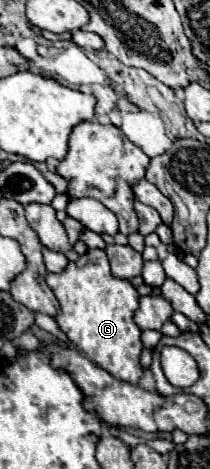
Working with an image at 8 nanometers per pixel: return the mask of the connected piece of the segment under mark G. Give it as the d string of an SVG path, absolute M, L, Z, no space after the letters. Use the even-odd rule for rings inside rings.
M88 249L78 261L70 261L64 271L48 273L46 283L60 301L62 311L56 321L68 339L116 379L138 383L144 373L140 365L140 351L144 349L142 329L134 323L140 295L128 279L112 275L104 249Z

